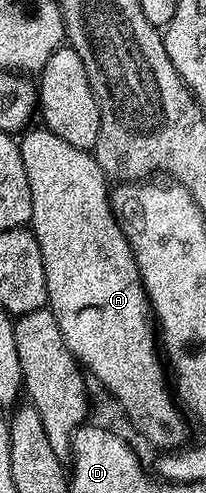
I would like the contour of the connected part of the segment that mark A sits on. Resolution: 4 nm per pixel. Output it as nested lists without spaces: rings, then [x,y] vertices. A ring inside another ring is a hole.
[[[48,129],[31,130],[26,130],[20,136],[19,146],[23,169],[27,169],[27,185],[31,189],[29,223],[33,235],[39,241],[43,269],[47,273],[48,310],[52,311],[55,321],[59,321],[67,349],[71,349],[78,364],[90,376],[93,374],[113,394],[114,401],[125,410],[134,429],[156,449],[180,448],[184,444],[181,442],[189,435],[189,427],[185,424],[186,416],[167,378],[167,367],[155,334],[155,320],[133,250],[119,221],[113,216],[111,187],[107,176],[90,152],[75,149],[75,145],[63,141],[63,137]]]

